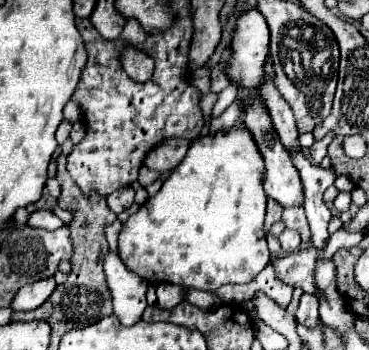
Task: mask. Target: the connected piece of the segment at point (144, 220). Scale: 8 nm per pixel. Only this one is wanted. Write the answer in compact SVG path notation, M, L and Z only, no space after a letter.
M236 125L214 137L206 135L192 141L186 157L162 183L160 191L122 225L118 237L118 255L122 263L142 279L158 279L202 291L216 291L226 283L252 281L270 261L264 237L268 197L260 185L262 169L264 161L260 161L256 143L252 143L252 135L244 131L244 125Z

